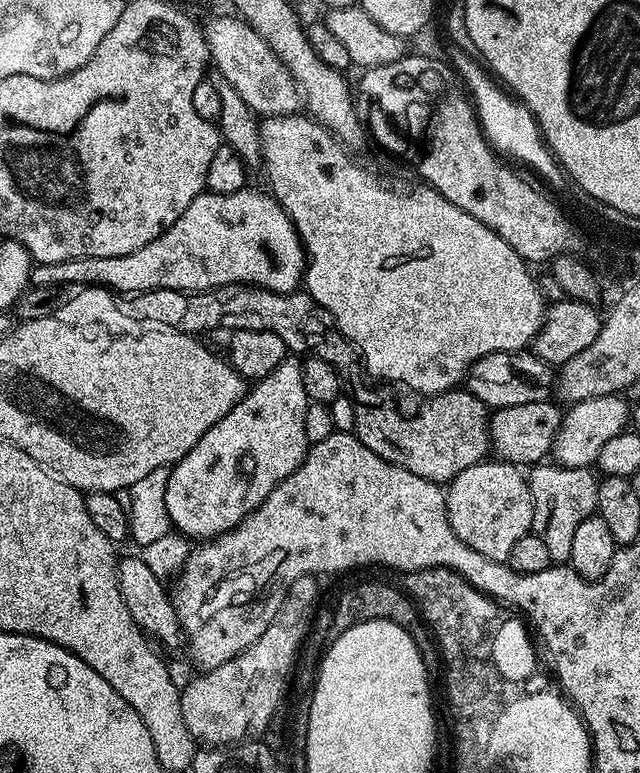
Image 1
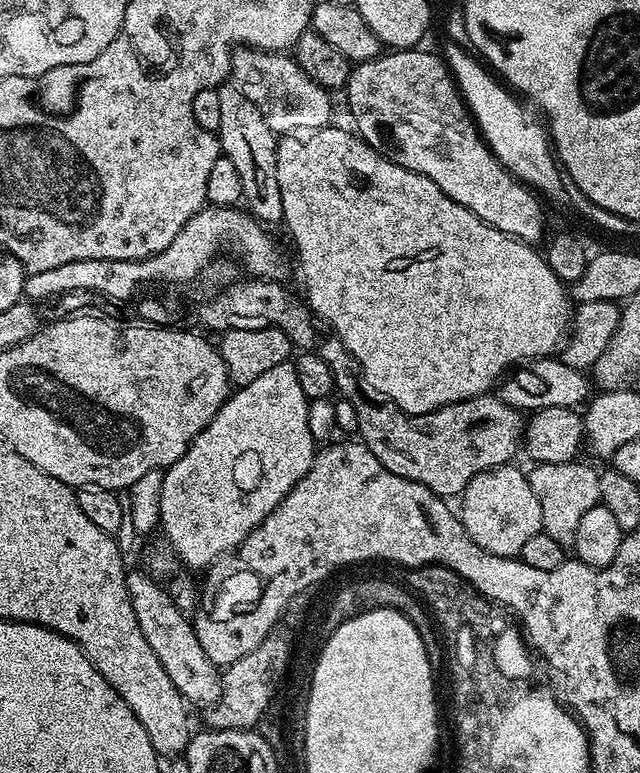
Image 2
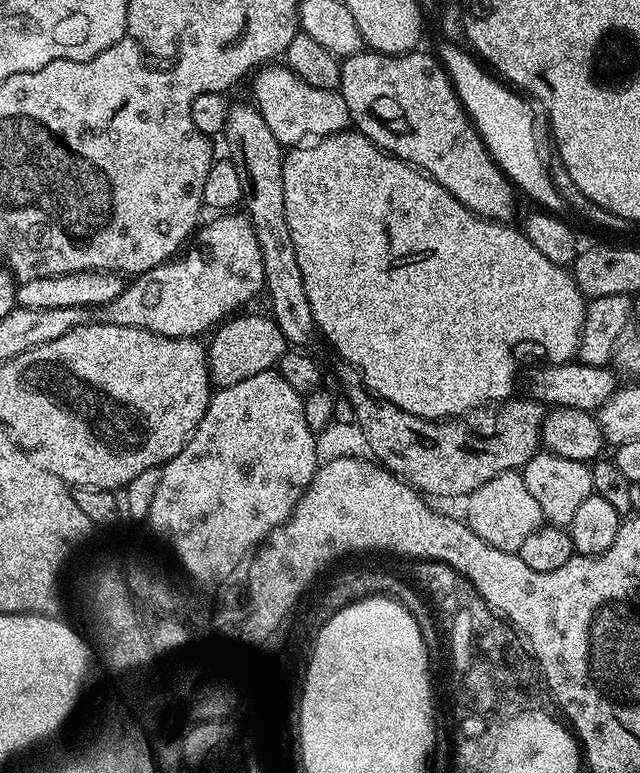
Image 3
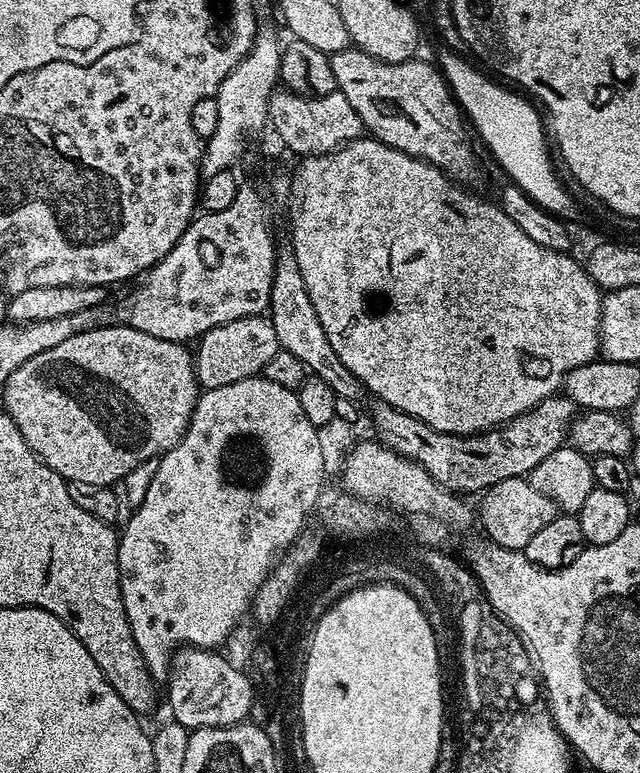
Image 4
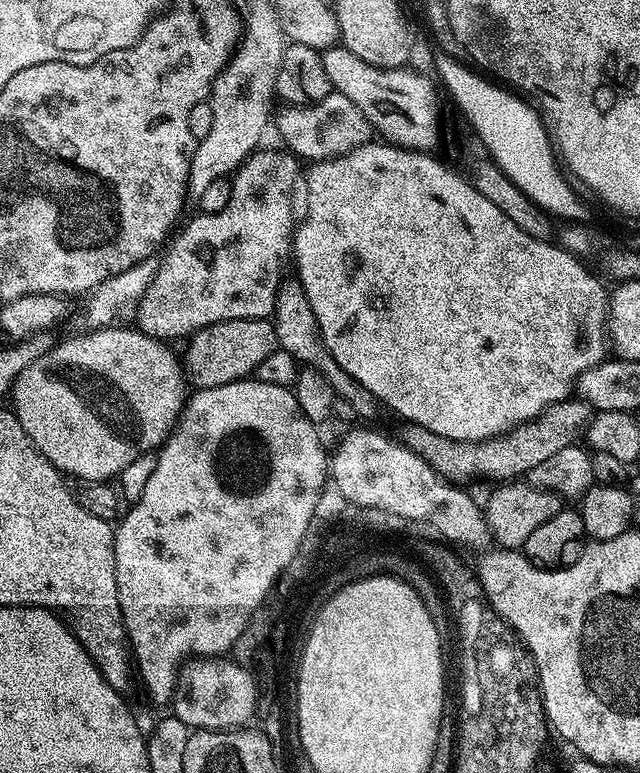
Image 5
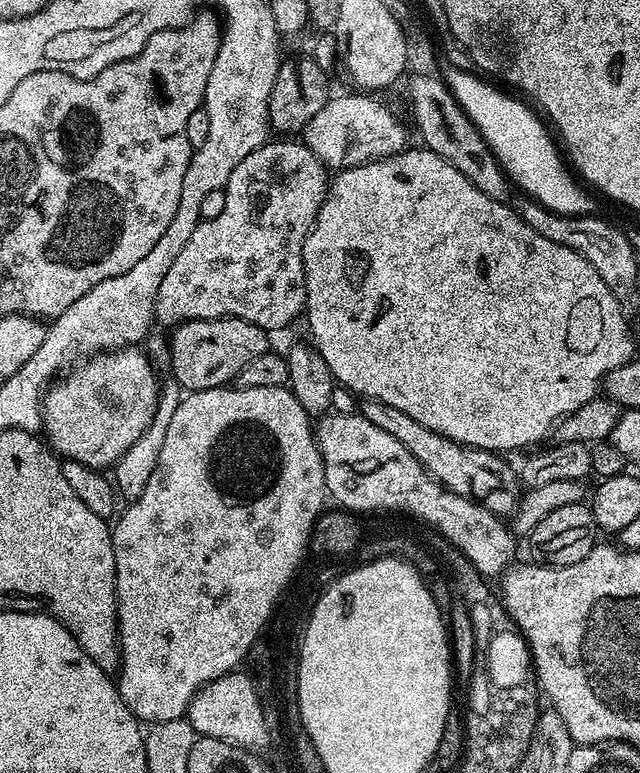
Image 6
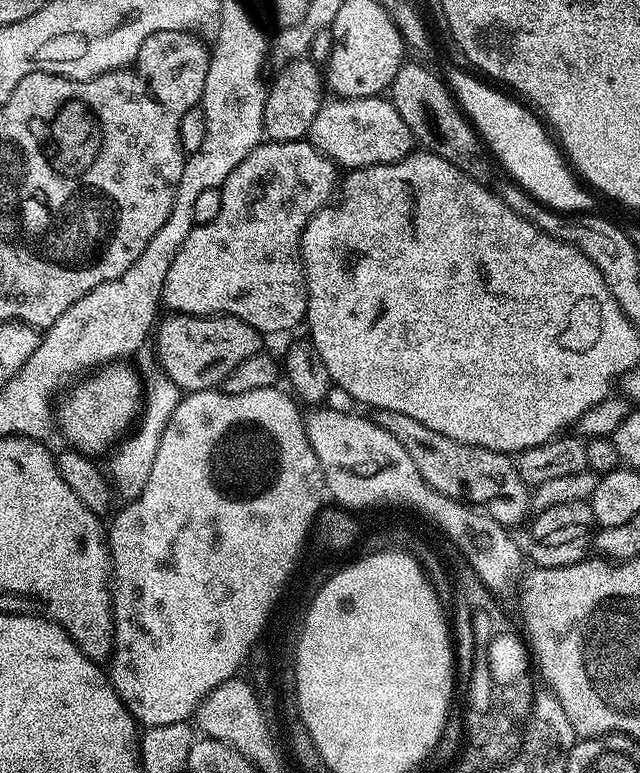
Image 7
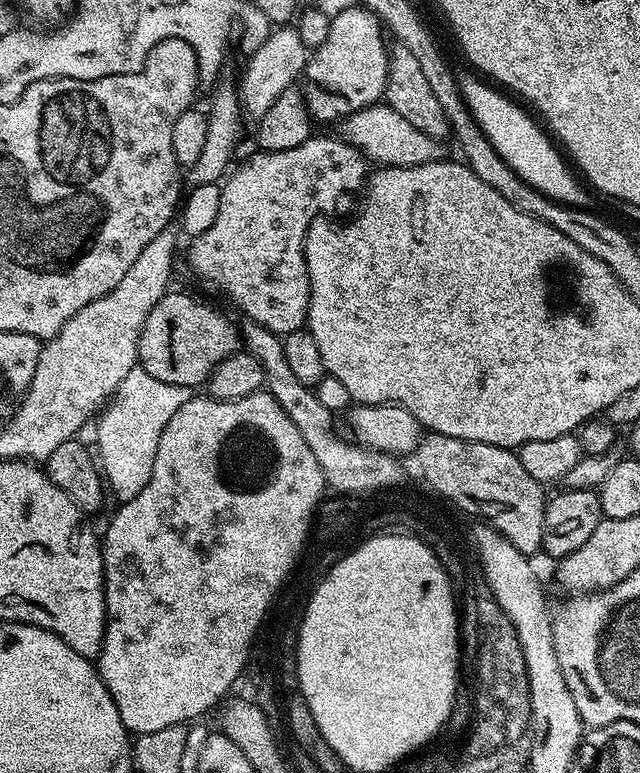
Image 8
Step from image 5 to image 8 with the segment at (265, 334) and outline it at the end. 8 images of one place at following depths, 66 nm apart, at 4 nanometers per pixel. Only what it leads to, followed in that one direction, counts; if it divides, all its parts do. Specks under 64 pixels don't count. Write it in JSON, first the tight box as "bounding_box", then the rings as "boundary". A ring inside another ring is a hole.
{"bounding_box":[138,290,241,390],"boundary":[[[169,290],[154,310],[146,314],[138,342],[138,364],[146,370],[146,374],[158,378],[158,382],[196,390],[199,384],[200,387],[207,385],[217,366],[241,348],[241,329],[235,328],[222,313],[215,312],[208,304],[196,304],[195,298],[184,292]]]}

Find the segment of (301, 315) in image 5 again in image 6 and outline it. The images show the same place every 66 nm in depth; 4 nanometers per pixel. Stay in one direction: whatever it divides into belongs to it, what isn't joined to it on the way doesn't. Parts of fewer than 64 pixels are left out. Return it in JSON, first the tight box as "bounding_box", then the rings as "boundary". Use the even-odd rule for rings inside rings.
{"bounding_box":[358,399,514,502],"boundary":[[[365,399],[358,408],[359,415],[366,418],[366,422],[374,422],[378,430],[386,430],[420,465],[426,469],[434,479],[444,488],[450,489],[454,494],[467,496],[477,502],[483,501],[483,496],[491,492],[504,492],[514,484],[514,472],[508,469],[508,464],[503,455],[488,452],[484,448],[469,448],[466,444],[459,444],[434,430],[426,430],[422,422],[414,422],[410,414],[402,414],[402,410],[394,410],[394,406],[386,406],[378,400]]]}

